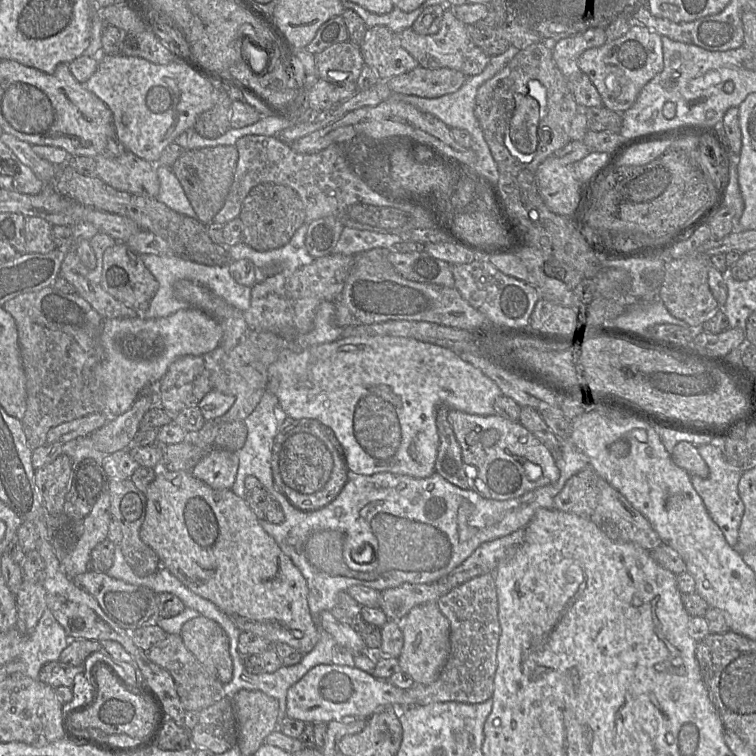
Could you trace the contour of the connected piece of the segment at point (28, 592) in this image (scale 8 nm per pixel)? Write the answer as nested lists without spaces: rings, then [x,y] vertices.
[[[24,579],[15,595],[15,600],[16,628],[22,634],[31,634],[47,608],[43,583],[33,583]]]

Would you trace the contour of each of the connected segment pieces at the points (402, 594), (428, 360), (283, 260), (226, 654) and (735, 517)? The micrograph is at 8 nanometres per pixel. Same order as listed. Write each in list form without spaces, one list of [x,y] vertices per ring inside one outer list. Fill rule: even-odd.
[[[436,582],[404,583],[399,587],[380,591],[378,608],[384,612],[388,620],[400,621],[412,608],[429,602],[436,603],[450,590]]]
[[[388,335],[351,336],[340,338],[330,343],[310,346],[302,350],[293,350],[292,347],[286,347],[268,367],[266,391],[273,393],[278,398],[279,408],[287,417],[292,419],[316,419],[329,427],[334,432],[345,452],[345,462],[350,472],[361,475],[390,472],[414,478],[427,478],[435,473],[435,460],[439,446],[435,417],[439,404],[446,404],[449,410],[486,416],[494,414],[494,401],[502,395],[499,387],[490,378],[470,363],[462,360],[452,350],[413,338]]]
[[[304,223],[285,246],[274,250],[257,251],[242,242],[225,246],[231,261],[247,259],[254,264],[257,270],[269,265],[280,265],[281,272],[294,272],[309,265],[314,259],[305,246],[308,226],[307,223]]]
[[[198,616],[185,622],[180,636],[186,648],[222,684],[231,681],[233,664],[229,638],[214,620]]]
[[[721,443],[700,445],[697,450],[708,465],[710,473],[707,478],[692,475],[690,481],[701,497],[710,517],[721,529],[729,546],[736,547],[738,544],[738,531],[744,513],[744,504],[738,493],[738,484],[742,471],[726,461],[721,449]]]

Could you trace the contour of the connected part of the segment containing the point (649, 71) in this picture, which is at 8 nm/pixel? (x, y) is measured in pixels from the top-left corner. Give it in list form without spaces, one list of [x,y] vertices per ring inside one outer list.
[[[636,22],[622,37],[584,51],[578,58],[578,66],[597,88],[603,106],[623,113],[634,105],[642,88],[662,72],[662,36]]]

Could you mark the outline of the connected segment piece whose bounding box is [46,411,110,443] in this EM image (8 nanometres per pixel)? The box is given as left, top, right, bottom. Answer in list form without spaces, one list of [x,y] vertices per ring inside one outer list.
[[[97,412],[64,422],[49,430],[46,443],[67,443],[79,437],[88,436],[102,427],[110,418],[105,412]]]

